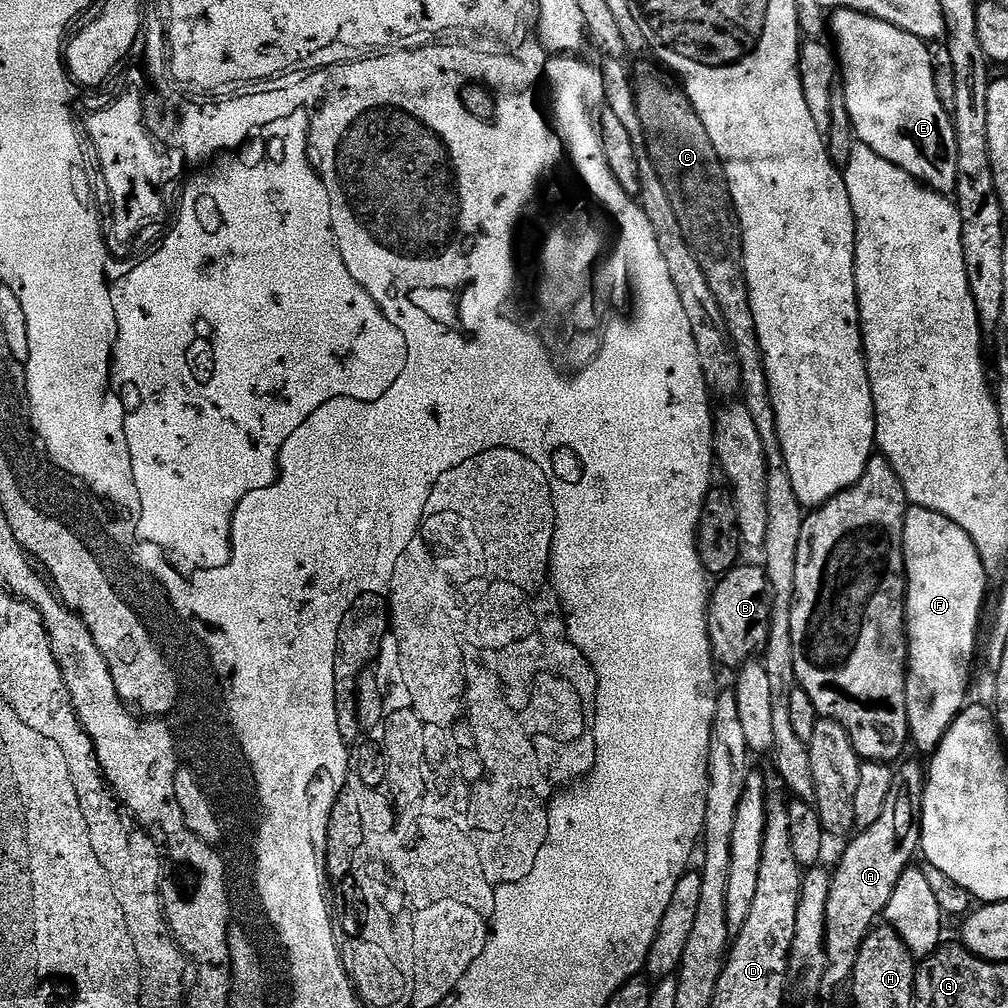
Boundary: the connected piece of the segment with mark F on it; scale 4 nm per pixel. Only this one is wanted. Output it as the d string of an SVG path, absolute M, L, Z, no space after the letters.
M909 507L904 516L904 575L908 581L908 590L904 601L906 613L906 627L908 630L908 677L906 678L906 714L908 715L908 735L913 745L917 744L925 754L935 752L940 744L941 738L946 734L946 730L956 721L959 712L963 712L966 701L970 696L970 678L968 682L968 671L972 668L972 655L976 652L976 631L980 628L980 610L984 606L984 591L988 588L989 573L984 571L984 563L966 530L962 526L954 526L950 518L942 518L934 510L925 508Z

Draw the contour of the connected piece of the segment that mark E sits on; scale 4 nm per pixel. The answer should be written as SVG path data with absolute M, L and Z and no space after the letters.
M837 8L831 13L830 32L836 35L834 48L838 53L838 68L842 73L842 87L845 94L846 110L852 123L855 139L870 150L874 150L874 154L886 158L886 162L894 162L894 166L906 170L906 174L910 174L919 184L924 185L925 188L930 188L933 192L939 192L941 194L955 193L956 179L958 178L956 131L952 125L953 119L949 109L944 108L942 102L938 102L938 90L934 90L934 70L932 69L932 59L928 53L928 44L914 34L906 34L906 30L898 30L898 26L890 26L890 22L882 22L873 16L864 16L860 12L846 10L845 8Z

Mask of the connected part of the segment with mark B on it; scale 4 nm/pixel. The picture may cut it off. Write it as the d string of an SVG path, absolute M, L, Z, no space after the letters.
M737 563L719 577L708 597L708 637L713 661L733 670L763 653L772 617L772 589L768 586L768 575L759 563L744 563Z

